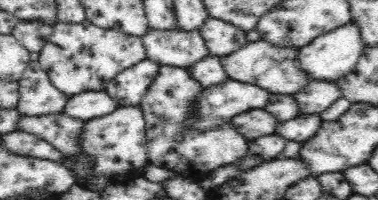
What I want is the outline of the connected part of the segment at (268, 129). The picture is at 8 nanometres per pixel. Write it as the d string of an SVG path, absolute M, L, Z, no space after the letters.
M257 109L237 114L229 122L231 127L235 128L235 131L238 131L247 140L253 141L273 134L278 121L271 113Z

